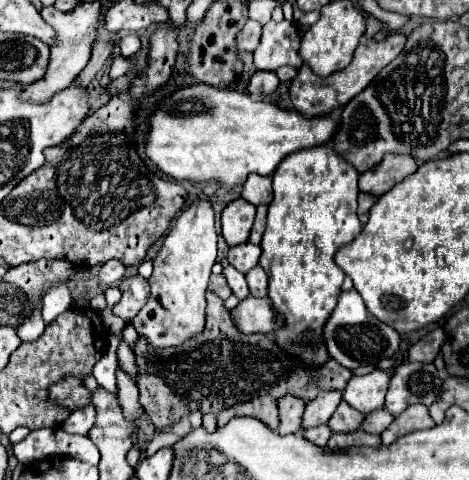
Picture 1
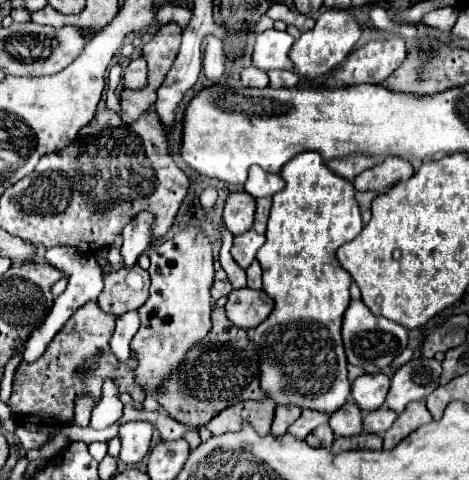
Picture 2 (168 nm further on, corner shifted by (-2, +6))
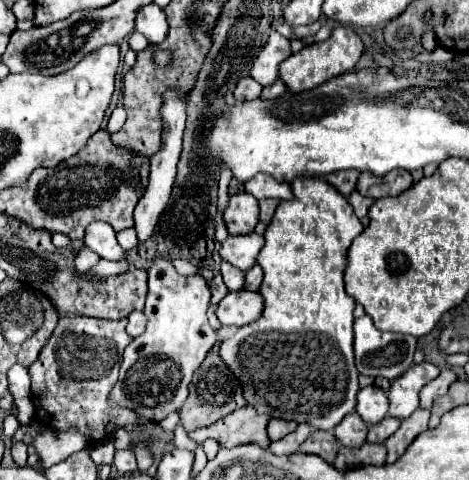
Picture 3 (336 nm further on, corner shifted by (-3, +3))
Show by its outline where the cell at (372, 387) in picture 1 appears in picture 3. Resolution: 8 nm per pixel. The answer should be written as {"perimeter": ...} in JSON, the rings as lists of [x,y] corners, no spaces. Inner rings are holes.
{"perimeter":[[[377,385],[363,387],[357,393],[357,413],[367,425],[379,423],[387,415],[387,407],[389,407],[387,393]]]}

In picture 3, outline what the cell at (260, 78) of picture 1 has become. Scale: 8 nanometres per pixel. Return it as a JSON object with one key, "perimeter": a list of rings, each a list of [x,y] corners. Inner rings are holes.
{"perimeter":[[[243,77],[237,83],[233,95],[237,101],[251,101],[251,99],[257,99],[261,91],[263,91],[263,85],[259,85],[257,81],[251,81],[251,77]]]}

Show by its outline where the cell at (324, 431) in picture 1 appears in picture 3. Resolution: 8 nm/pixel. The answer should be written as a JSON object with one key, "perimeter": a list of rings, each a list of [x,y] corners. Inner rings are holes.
{"perimeter":[[[313,431],[299,449],[303,453],[313,453],[323,457],[327,463],[333,463],[339,451],[339,443],[331,431]]]}

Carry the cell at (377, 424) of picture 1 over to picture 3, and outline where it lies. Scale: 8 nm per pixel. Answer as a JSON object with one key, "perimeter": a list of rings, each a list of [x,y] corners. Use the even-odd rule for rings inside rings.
{"perimeter":[[[385,417],[383,421],[379,421],[379,423],[375,423],[375,425],[369,427],[367,441],[369,443],[383,443],[389,435],[393,435],[399,429],[399,423],[401,421],[395,419],[395,417]]]}

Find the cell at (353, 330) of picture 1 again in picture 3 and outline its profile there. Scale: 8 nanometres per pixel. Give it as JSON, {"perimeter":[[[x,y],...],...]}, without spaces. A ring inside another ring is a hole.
{"perimeter":[[[367,315],[355,319],[353,331],[355,331],[355,365],[357,365],[359,373],[371,375],[371,377],[381,375],[391,381],[391,379],[403,375],[413,365],[413,353],[415,353],[415,345],[417,345],[415,337],[393,333],[393,341],[383,341],[383,333],[379,333],[379,329],[375,329],[371,317],[367,317]]]}

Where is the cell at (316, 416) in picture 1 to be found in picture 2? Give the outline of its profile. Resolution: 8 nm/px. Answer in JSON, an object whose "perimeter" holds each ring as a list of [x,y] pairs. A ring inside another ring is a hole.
{"perimeter":[[[302,410],[302,416],[288,428],[288,434],[304,440],[316,426],[328,422],[328,414],[318,414],[316,410]]]}

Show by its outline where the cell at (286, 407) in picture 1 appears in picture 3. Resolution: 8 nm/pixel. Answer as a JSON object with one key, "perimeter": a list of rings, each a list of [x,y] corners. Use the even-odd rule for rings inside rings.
{"perimeter":[[[271,419],[271,421],[269,421],[269,427],[267,427],[267,433],[269,433],[269,439],[271,439],[271,441],[279,441],[281,437],[289,435],[291,431],[295,431],[295,427],[297,427],[295,421]]]}

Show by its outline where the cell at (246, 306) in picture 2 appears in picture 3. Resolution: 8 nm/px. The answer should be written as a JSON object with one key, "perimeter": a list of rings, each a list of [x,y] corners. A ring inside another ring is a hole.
{"perimeter":[[[247,289],[231,291],[219,305],[217,305],[217,317],[223,325],[235,325],[243,327],[253,323],[263,313],[263,297],[261,293],[253,293]]]}

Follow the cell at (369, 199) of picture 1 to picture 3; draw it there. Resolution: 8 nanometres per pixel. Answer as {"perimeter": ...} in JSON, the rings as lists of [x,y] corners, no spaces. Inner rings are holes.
{"perimeter":[[[355,191],[355,193],[351,193],[349,203],[351,203],[351,207],[355,209],[355,215],[359,217],[359,221],[361,221],[363,225],[367,225],[367,223],[369,223],[369,209],[371,209],[371,205],[373,205],[375,201],[369,199],[369,197],[363,197],[363,195],[359,195],[359,193]]]}

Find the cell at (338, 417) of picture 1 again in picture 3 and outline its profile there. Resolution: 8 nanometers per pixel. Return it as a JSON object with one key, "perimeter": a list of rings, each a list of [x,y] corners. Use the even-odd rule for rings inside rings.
{"perimeter":[[[353,411],[335,427],[333,433],[341,445],[361,447],[367,439],[367,423]]]}

